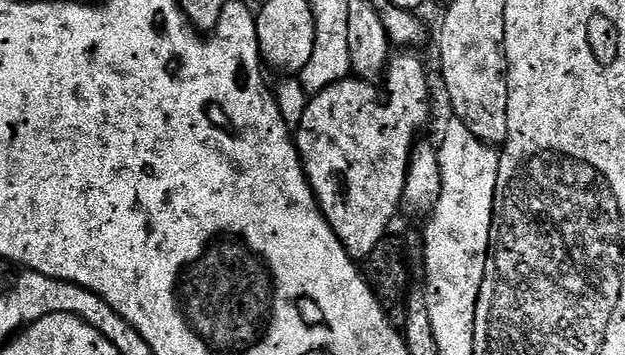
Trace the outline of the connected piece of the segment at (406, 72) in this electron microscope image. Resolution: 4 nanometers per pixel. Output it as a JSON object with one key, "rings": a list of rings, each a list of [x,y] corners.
{"rings":[[[402,52],[399,58],[391,57],[388,63],[388,69],[384,74],[384,83],[386,82],[386,99],[381,102],[378,99],[377,85],[371,84],[369,81],[363,81],[357,76],[351,76],[342,82],[332,84],[328,88],[324,88],[318,94],[313,95],[309,99],[310,103],[306,106],[306,111],[302,114],[302,119],[298,122],[298,130],[296,126],[296,145],[298,155],[302,157],[302,167],[306,173],[306,179],[310,181],[310,187],[314,193],[314,199],[318,202],[318,207],[322,209],[322,214],[328,220],[328,224],[332,228],[332,232],[336,232],[336,236],[340,240],[340,244],[349,252],[351,258],[355,260],[365,260],[372,252],[372,248],[376,248],[376,244],[380,244],[380,240],[387,237],[390,221],[396,218],[399,213],[401,204],[401,192],[405,186],[405,176],[409,168],[410,154],[413,152],[416,143],[419,141],[418,133],[425,128],[430,122],[430,82],[426,79],[426,66],[417,58],[417,53]]]}

